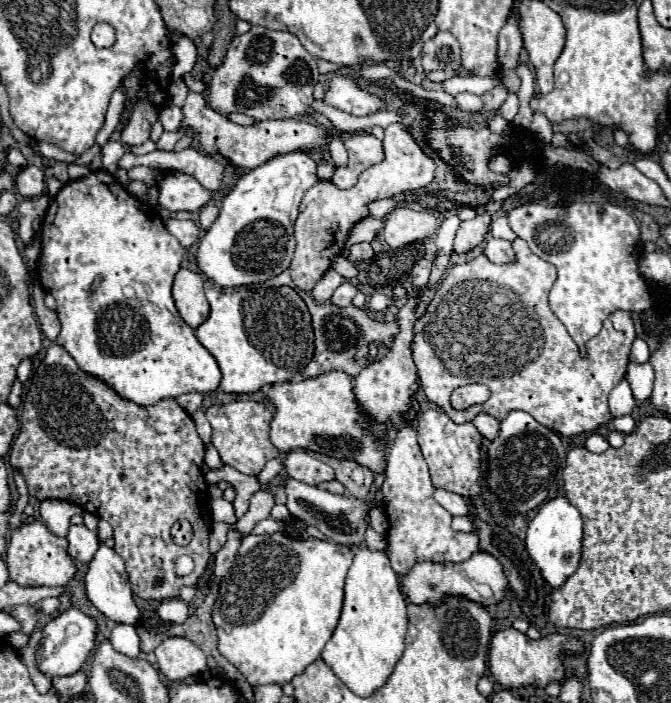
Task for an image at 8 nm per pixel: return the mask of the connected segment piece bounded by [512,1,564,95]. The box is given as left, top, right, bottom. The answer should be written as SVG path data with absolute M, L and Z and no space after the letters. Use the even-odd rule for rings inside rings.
M516 1L512 13L518 19L518 27L520 27L522 41L524 41L524 47L528 51L530 63L536 69L538 89L544 95L544 93L552 91L552 87L554 87L552 65L554 65L556 57L560 55L560 49L564 47L564 25L560 21L560 15L554 13L552 9L548 9L548 5L544 5L542 1Z

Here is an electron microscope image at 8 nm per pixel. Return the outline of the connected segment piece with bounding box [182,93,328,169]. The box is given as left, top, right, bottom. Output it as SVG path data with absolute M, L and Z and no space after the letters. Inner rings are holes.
M188 93L188 99L182 107L182 127L192 127L200 135L200 145L206 153L220 151L224 157L228 157L238 169L254 169L276 155L284 155L290 151L298 149L320 149L328 143L328 133L312 123L298 121L298 119L288 119L288 121L262 121L252 127L242 127L220 113L208 109L204 105L204 97L200 93Z

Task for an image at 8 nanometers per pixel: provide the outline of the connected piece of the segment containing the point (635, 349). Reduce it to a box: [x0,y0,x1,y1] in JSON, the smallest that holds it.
[630,337,650,364]

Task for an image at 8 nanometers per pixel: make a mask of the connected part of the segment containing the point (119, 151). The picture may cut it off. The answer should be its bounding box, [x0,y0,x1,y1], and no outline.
[102,141,124,174]

